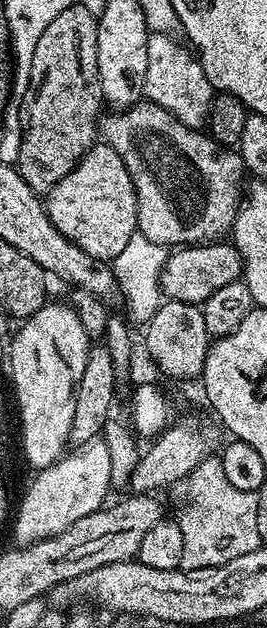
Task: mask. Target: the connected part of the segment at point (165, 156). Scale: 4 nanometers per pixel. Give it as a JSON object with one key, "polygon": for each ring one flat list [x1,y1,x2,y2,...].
{"polygon":[[141,102,133,104,123,114,112,115,116,116,105,115,99,121,98,132,103,143,110,145,120,155,134,182,139,235,165,246,195,246,219,241,223,237,220,235,231,229,236,221,236,211,240,209,246,169,239,151,217,144,211,135,203,131,195,132,191,123,179,120,157,104]]}

